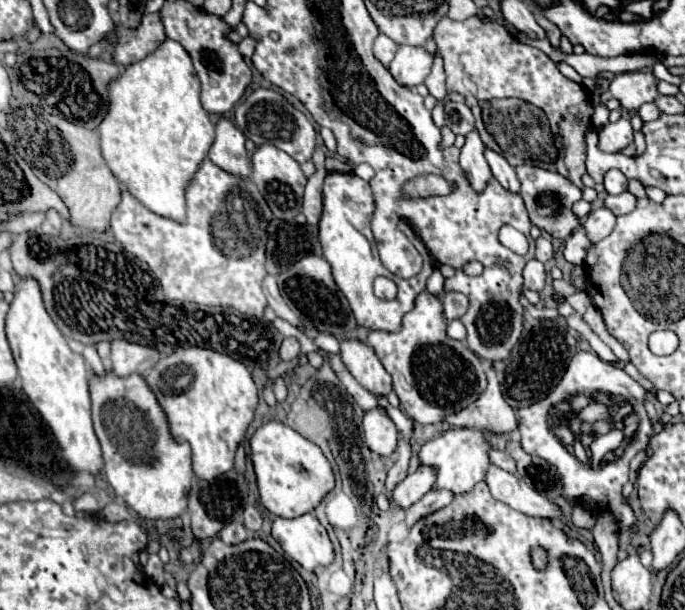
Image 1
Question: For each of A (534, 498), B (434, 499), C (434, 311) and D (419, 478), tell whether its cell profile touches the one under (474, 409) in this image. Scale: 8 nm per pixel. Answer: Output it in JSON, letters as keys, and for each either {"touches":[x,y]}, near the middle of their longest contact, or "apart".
{"A":"apart","B":"apart","C":{"touches":[471,402]},"D":"apart"}

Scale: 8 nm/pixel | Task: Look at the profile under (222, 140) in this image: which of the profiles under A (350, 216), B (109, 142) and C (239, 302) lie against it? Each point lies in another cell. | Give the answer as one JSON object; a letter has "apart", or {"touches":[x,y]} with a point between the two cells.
{"A":"apart","B":{"touches":[213,140]},"C":{"touches":[226,171]}}

